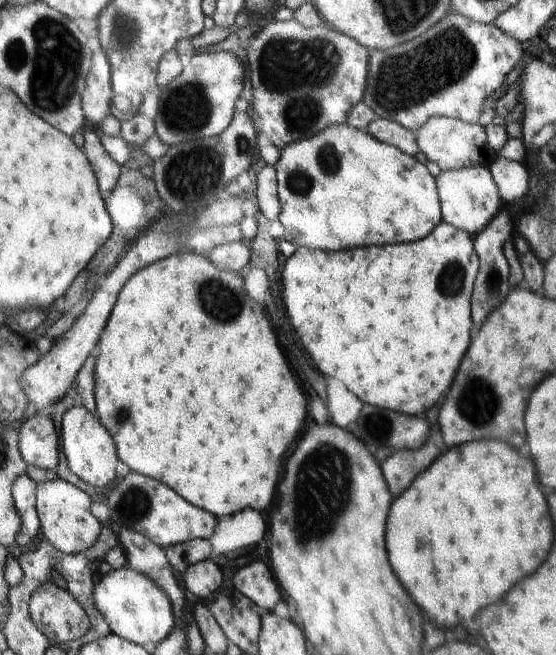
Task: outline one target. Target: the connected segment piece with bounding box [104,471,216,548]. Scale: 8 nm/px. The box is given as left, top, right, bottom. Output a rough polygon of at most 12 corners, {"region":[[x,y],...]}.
{"region":[[132,471],[107,492],[110,524],[162,548],[209,539],[213,514]]}

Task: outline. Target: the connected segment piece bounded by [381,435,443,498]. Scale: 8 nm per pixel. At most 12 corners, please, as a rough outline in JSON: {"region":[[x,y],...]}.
{"region":[[432,437],[398,449],[381,469],[394,498],[443,453]]}

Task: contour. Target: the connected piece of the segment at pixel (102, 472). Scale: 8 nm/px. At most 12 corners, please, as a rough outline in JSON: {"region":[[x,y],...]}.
{"region":[[82,404],[62,418],[68,468],[96,488],[112,484],[116,443]]}

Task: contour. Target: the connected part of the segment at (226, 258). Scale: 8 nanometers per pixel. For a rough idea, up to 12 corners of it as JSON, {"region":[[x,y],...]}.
{"region":[[244,240],[218,245],[208,260],[220,270],[243,273],[250,260]]}

